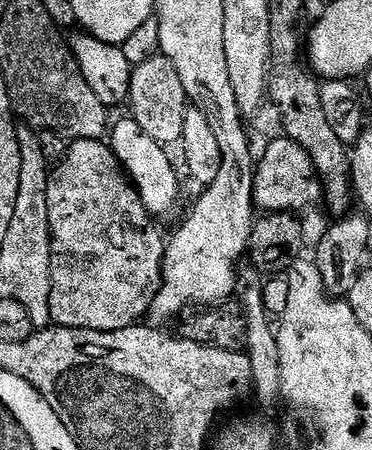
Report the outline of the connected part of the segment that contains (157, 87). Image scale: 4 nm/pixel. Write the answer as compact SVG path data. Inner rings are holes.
M158 55L133 67L127 109L133 112L130 113L131 120L143 127L143 135L151 135L151 139L160 145L176 146L183 135L184 116L190 108L189 96L183 91L179 71L175 71L171 59Z

